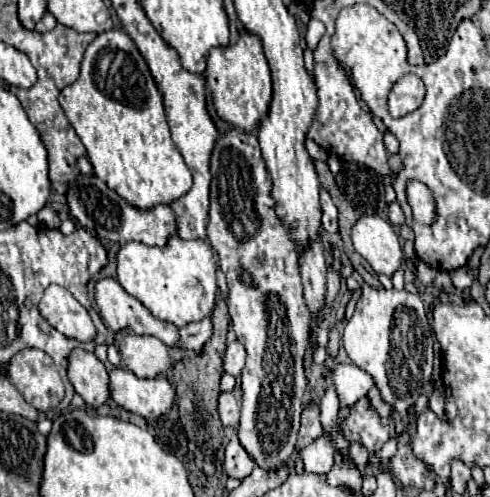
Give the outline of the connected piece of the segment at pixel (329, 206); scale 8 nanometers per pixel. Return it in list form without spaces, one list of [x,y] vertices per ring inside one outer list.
[[[321,189],[321,213],[323,213],[323,219],[321,219],[323,229],[329,233],[335,233],[337,231],[337,207],[333,205],[331,195],[325,189]]]

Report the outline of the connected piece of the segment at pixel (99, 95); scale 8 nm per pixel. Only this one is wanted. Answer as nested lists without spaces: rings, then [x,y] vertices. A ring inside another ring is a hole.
[[[111,29],[91,41],[79,79],[61,91],[59,103],[83,141],[95,175],[131,205],[171,203],[191,189],[191,173],[171,141],[161,93],[125,31]]]

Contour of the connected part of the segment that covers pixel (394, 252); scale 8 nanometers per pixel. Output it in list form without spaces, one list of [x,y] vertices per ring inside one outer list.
[[[363,215],[355,221],[351,239],[355,251],[369,261],[375,273],[385,273],[391,277],[399,269],[403,261],[403,249],[389,221],[381,219],[379,215]]]

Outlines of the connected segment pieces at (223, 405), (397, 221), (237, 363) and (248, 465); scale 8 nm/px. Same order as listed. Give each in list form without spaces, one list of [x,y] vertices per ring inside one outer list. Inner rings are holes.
[[[219,393],[219,415],[225,427],[239,425],[239,403],[235,401],[233,393]]]
[[[397,201],[389,203],[389,221],[391,221],[395,227],[401,227],[401,225],[405,223],[405,215],[403,215],[403,211],[401,211],[401,207],[399,207]]]
[[[233,341],[225,347],[225,353],[223,353],[223,369],[227,373],[231,373],[233,377],[239,377],[243,367],[245,367],[245,359],[247,359],[247,353],[245,353],[245,347],[239,343],[239,341]]]
[[[233,435],[225,447],[225,461],[223,461],[225,473],[229,477],[243,481],[253,471],[253,467],[255,467],[255,463],[251,463],[251,457],[247,455],[247,451],[243,451],[237,435]]]

